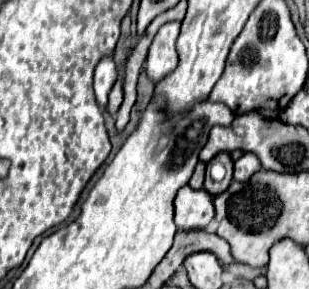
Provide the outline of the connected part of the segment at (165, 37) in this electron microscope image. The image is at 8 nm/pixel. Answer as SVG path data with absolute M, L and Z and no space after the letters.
M171 21L171 23L165 23L151 47L149 47L149 57L147 57L147 77L157 83L161 81L165 75L169 75L175 67L177 67L177 49L175 49L175 43L177 43L177 35L179 35L179 21Z

